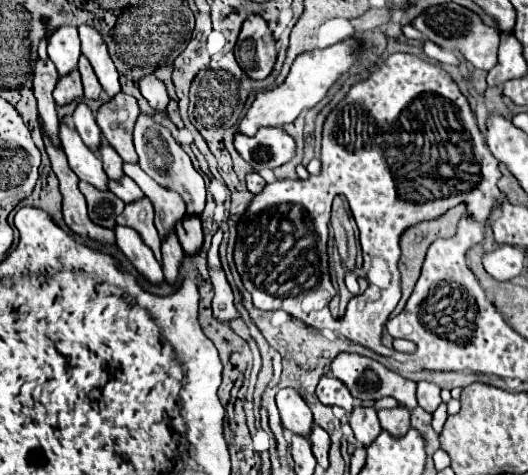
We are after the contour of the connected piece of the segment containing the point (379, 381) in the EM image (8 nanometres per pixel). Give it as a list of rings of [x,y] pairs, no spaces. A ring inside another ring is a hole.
[[[340,353],[334,361],[332,361],[332,377],[340,379],[348,391],[352,393],[354,399],[358,401],[376,401],[376,399],[382,399],[382,397],[394,397],[398,403],[406,405],[408,409],[416,407],[416,383],[414,381],[408,381],[404,377],[400,377],[398,373],[386,369],[384,365],[380,365],[378,361],[374,359],[368,359],[368,357],[362,357],[362,355],[350,355],[350,353]]]

